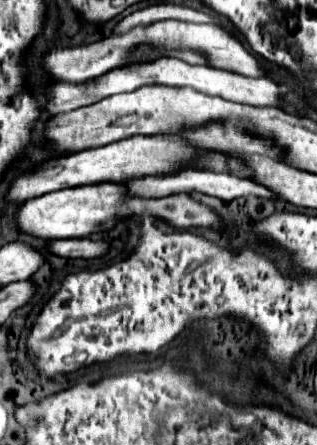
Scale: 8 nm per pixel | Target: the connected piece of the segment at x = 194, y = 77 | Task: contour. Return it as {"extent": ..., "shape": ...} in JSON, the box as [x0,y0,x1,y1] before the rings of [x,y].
{"extent":[47,58,279,116],"shape":[[[159,58],[155,62],[145,62],[145,64],[133,64],[127,68],[115,68],[109,70],[101,76],[95,76],[91,80],[85,80],[81,84],[71,84],[71,82],[57,82],[51,88],[49,102],[47,102],[47,112],[51,116],[71,112],[89,104],[95,104],[107,96],[121,94],[121,92],[133,92],[141,86],[147,84],[163,84],[163,86],[191,86],[197,92],[203,92],[207,96],[219,96],[223,100],[231,102],[241,102],[241,104],[251,104],[251,106],[279,106],[279,88],[269,80],[269,78],[251,78],[243,76],[237,72],[229,70],[219,70],[211,66],[193,66],[187,64],[179,58]]]}

